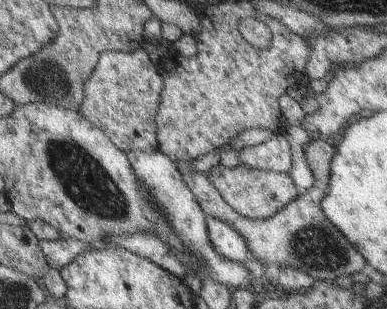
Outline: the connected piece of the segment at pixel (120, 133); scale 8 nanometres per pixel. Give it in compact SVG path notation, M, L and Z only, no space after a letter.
M144 47L133 52L104 51L92 76L84 82L84 102L80 102L82 108L77 112L90 122L95 122L122 152L156 152L159 150L157 117L163 102L162 93L160 100L152 94L152 74L156 73L162 75Z

